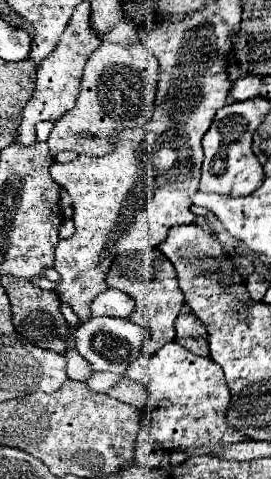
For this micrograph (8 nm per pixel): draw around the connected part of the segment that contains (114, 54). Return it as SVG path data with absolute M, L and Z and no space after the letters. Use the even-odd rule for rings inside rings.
M141 40L131 44L101 42L85 64L75 108L55 122L49 134L47 144L51 154L55 156L61 150L77 150L79 154L107 154L113 150L109 144L111 132L135 128L149 120L155 102L157 70L159 64L155 54L151 54ZM79 132L87 132L91 138L79 138Z

